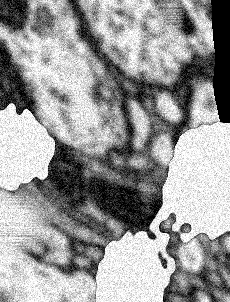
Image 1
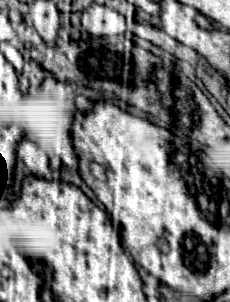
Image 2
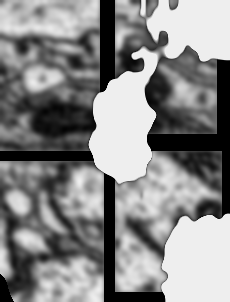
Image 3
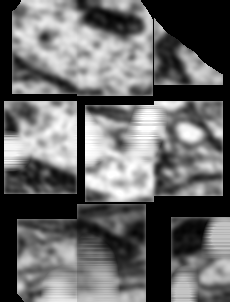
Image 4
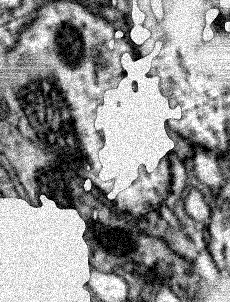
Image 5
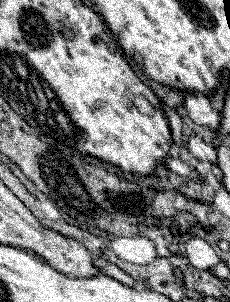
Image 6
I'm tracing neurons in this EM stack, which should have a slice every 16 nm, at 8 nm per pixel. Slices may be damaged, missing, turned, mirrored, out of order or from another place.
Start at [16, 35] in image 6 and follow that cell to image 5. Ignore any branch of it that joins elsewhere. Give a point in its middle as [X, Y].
[78, 79]

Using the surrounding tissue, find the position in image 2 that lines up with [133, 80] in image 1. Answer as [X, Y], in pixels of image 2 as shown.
[70, 185]

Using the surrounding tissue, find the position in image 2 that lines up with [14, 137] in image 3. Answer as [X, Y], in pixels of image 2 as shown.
[57, 65]

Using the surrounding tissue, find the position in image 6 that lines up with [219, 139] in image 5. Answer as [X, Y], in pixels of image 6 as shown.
[203, 76]

